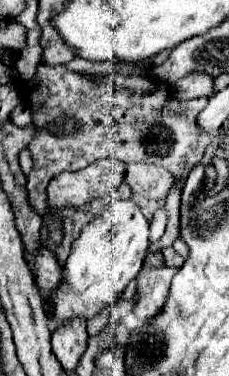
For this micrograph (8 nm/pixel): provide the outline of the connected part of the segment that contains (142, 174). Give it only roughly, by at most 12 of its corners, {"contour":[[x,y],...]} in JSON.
{"contour":[[126,163],[124,181],[134,193],[166,199],[174,177],[150,163]]}

